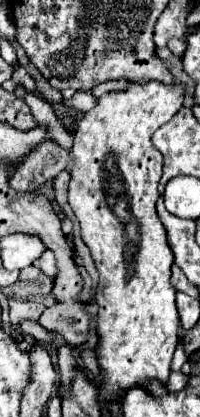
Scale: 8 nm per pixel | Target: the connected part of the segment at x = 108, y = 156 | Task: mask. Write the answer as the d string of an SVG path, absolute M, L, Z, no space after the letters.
M149 81L145 85L131 83L125 93L107 93L99 97L95 109L87 111L75 131L73 157L75 167L71 171L69 183L69 205L81 223L81 237L91 249L93 261L99 269L99 285L95 301L99 305L97 313L97 333L99 333L99 367L103 371L101 401L121 399L121 395L141 385L143 379L167 381L171 357L175 345L179 343L179 311L175 305L175 289L169 283L173 255L167 243L165 227L155 215L157 183L163 171L163 155L151 143L151 135L159 125L167 123L175 111L183 105L181 83L165 85L159 81Z

